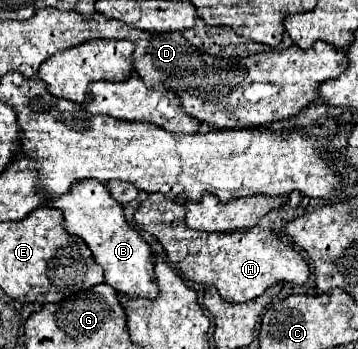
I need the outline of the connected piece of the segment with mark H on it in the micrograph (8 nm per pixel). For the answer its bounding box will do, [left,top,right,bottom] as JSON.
[134,193,310,303]

